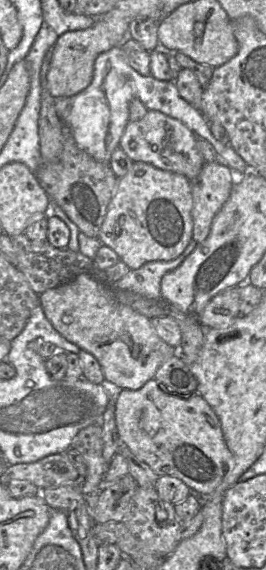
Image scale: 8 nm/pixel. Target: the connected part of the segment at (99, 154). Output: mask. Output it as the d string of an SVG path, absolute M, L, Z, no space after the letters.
M115 46L96 58L93 80L85 90L72 97L55 98L55 110L62 123L69 128L79 149L96 161L109 163L112 152L119 146L129 122L129 105L133 99L139 99L148 111L159 111L179 120L196 137L206 139L215 148L218 162L243 175L249 172L248 164L229 144L223 144L215 139L207 119L179 95L175 82L161 81L151 75L139 74L130 67L120 46Z

